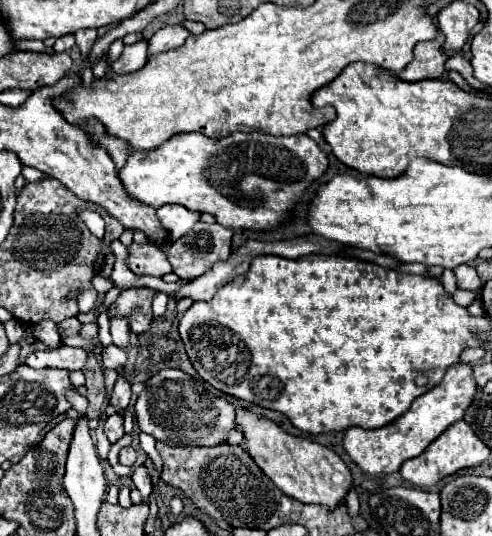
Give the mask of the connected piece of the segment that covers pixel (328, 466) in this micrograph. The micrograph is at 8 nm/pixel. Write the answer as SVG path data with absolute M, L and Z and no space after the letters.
M238 406L234 410L236 410L236 426L244 434L246 452L284 494L304 504L324 504L330 510L334 510L344 500L344 496L352 488L352 476L348 466L340 460L338 454L308 438L286 434L274 420L254 414L248 408Z

